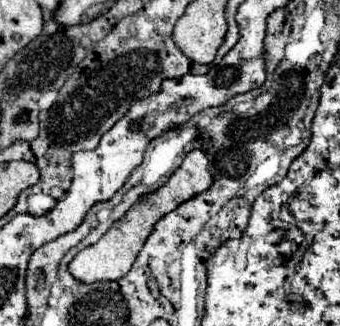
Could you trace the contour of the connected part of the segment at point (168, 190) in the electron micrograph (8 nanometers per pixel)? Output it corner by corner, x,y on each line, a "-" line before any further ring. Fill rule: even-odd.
191,151
185,155
181,167
169,177
169,181
159,187
155,193
145,195
139,203
135,203
127,215
117,221
95,245
79,251
73,261
69,263
69,271
75,279
83,283
95,283
95,281
119,281
121,277
127,275
127,271
133,267
141,247
153,233
157,221
177,209
181,203
197,197
199,193
207,191
213,185
213,175
209,171
209,159
203,151

